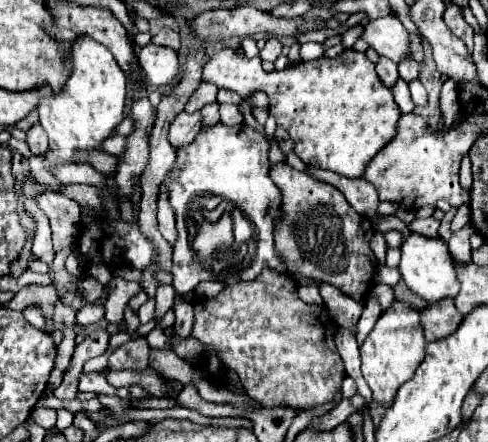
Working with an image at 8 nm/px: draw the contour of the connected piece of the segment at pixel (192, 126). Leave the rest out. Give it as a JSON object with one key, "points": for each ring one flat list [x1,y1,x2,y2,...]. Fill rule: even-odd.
{"points":[[181,112,177,114,177,118,173,120,171,128,169,128,169,140,175,146,183,146,187,142,191,142,195,138,195,134,201,130,201,112]]}

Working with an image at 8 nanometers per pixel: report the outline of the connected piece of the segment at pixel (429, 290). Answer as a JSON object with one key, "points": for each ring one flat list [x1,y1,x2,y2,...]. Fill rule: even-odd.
{"points":[[411,232,407,236,407,240,401,244,399,272,401,272,401,278,405,280,405,284,423,300,431,298,431,302,435,302,435,298,449,298,449,296,453,298,459,292,459,282,457,282,455,272,453,272,449,250,441,238,431,240,431,238,425,238,421,234]]}

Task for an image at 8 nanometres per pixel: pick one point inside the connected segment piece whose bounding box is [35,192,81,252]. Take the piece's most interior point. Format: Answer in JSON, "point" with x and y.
{"point":[64,214]}

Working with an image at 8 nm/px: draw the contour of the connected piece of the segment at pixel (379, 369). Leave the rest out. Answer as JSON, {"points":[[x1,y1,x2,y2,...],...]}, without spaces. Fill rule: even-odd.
{"points":[[395,300,389,310,385,310,375,328,363,340,359,352,363,360,363,376,373,392,375,404,391,404,399,386,409,380,423,360,423,350,427,342,423,342,423,334,415,330,415,308,411,304]]}

